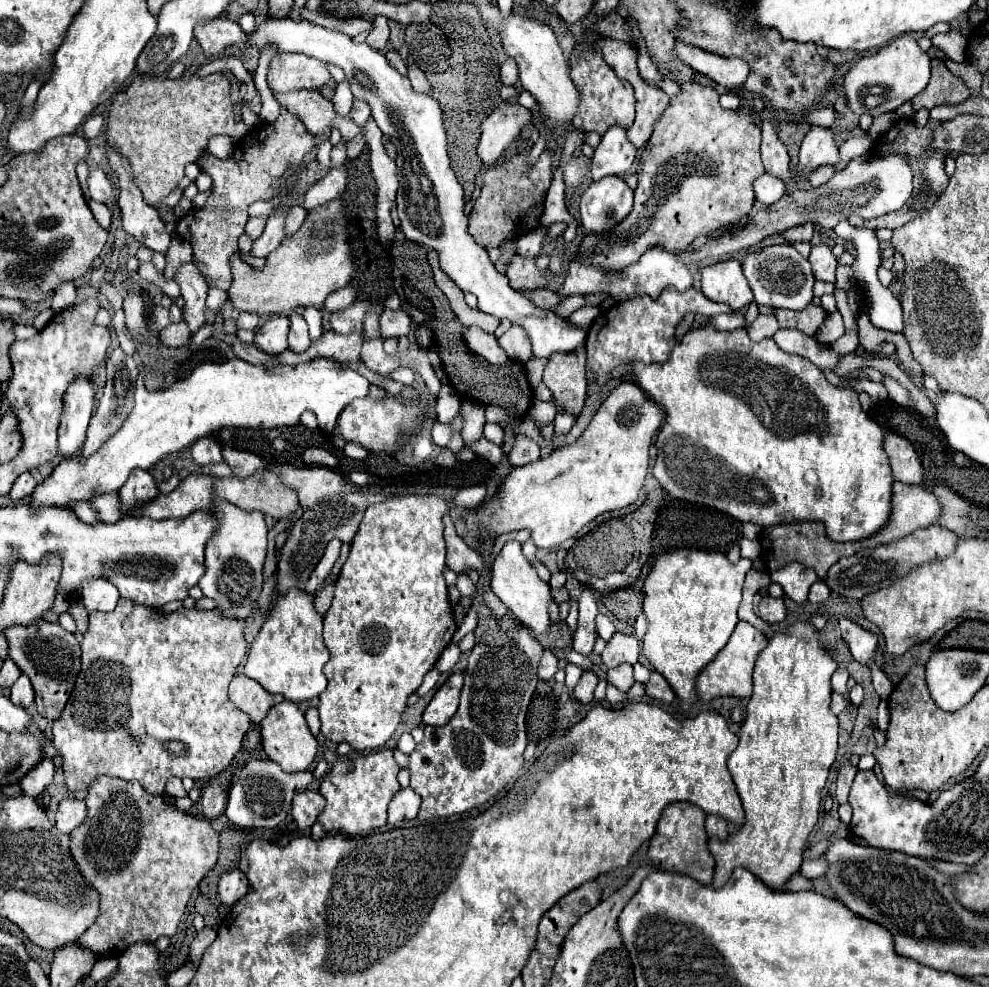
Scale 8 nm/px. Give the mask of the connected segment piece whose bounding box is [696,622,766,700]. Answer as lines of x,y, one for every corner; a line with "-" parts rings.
738,622
734,634
730,636
728,644
718,652
718,656
698,674
696,678
696,694
702,700
712,700
718,696
750,696
752,694
752,668
754,660
760,650
766,646
766,636
758,632
752,624
748,622

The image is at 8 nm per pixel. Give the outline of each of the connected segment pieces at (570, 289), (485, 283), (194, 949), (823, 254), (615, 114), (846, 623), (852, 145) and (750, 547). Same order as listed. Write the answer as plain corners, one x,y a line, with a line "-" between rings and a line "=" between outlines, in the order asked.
574,260
570,262
568,274
564,284
556,290
558,298
564,300
572,294
594,294
600,292
600,284
610,276
610,272
596,272
596,268
584,268
580,264
576,264
=
268,18
254,34
248,36
250,44
262,50
274,42
280,52
300,52
322,62
332,62
346,72
352,94
358,100
366,100
372,108
372,118
390,142
396,146
398,166
398,216
402,220
402,232
408,240
424,244
438,252
442,272
462,290
472,292
478,298
478,308
496,318
508,318
514,324
524,326
530,336
532,352
536,358
550,358
552,354
570,354
578,350
588,336
588,328
574,326
564,318
554,316
550,310
528,304
516,290
510,288
508,278
494,268
488,252
474,242
468,234
468,214
464,212
464,190
456,180
446,154
446,132
442,126
442,110
432,96
414,92
408,76
398,74
382,52
370,48
366,42
356,44
350,36
312,24
308,20
294,22
290,18
=
204,928
202,932
198,932
198,936
192,940
190,944
190,954
188,954
188,964
192,964
194,968
200,964
200,958
204,954
204,950
216,940
216,930
214,928
=
816,244
812,246
810,252
810,264
812,264
812,272
816,280
822,282
834,282
834,270
836,270
836,256
832,254
832,250
826,244
=
576,46
570,56
570,76
582,92
582,104
572,124
582,132
598,132
600,136
612,128
628,128
634,122
634,90
626,80
620,80
616,72
604,62
602,52
590,46
=
840,618
838,626
840,626
842,638
846,640
854,660
858,664
870,666
874,662
874,654
876,654
876,648
878,648
878,634
864,630
862,626
854,624
848,618
=
866,133
851,136
839,147
841,163
836,165
835,170
840,172
844,170
844,165
849,159
867,154
873,142
874,140
=
742,538
740,548
742,548
742,558
750,558
750,560
758,558
760,552
762,552
762,546
760,546
758,540
746,540
746,538

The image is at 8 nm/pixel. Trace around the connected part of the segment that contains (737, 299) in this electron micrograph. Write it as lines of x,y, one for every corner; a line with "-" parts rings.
726,260
706,266
702,272
702,292
708,300
728,304
734,312
744,310
754,294
744,278
742,264
738,260

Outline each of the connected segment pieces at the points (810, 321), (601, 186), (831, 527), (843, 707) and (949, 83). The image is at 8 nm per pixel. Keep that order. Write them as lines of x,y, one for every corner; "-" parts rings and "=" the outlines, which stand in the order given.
810,304
808,308
800,310
800,312
788,312
788,310
776,310
774,316
780,322
780,328
796,328
800,332
804,332
806,336
814,336
820,328
820,324
826,318
826,312
822,306
814,306
=
618,176
592,182
580,200
580,220
588,234
612,230
632,210
632,190
=
696,328
686,332
684,336
674,340
670,358
664,364
642,364
642,362
632,362
630,374
634,380
640,384
640,388
656,402
664,414
666,422
662,422
662,428
656,438
656,450
658,458
654,464
654,478
662,484
662,488
672,494
678,500
688,500
688,502
702,502
704,506
716,508
720,512
730,514
732,518
740,522
752,522
758,524
760,528
774,528
782,524
792,524
792,522
822,522
826,528
826,536
834,542
856,542
870,538
878,534
882,528
888,526
890,516
892,516
892,470
890,470
890,460
888,454
884,452
884,438
886,432
882,426
878,426
874,420
868,418
868,414
862,410
858,402
858,392
854,390
842,390
832,386
824,374
808,360
802,362
802,356
786,354
776,346
772,338
764,338
760,342
752,342
748,332
738,328
732,332
716,332
712,328
=
838,692
832,694
832,712
834,712
834,714
846,712
848,706
850,706
850,702
848,702
846,696
842,696
842,694
838,694
=
932,60
932,80
924,88
924,92
920,92
916,100
912,100
912,106
914,110
920,110
920,108
930,110
940,104
960,104
966,98
968,98
968,88
964,86
964,82
956,78
944,66
944,62

